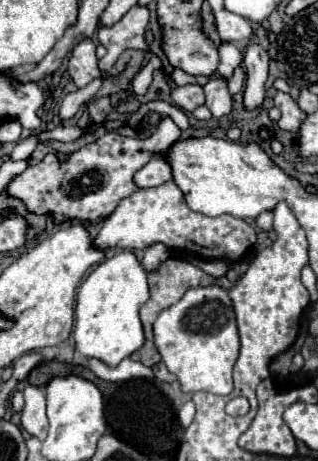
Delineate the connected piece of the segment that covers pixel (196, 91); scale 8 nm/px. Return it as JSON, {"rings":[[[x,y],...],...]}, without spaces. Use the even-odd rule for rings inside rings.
{"rings":[[[185,85],[185,87],[175,87],[173,93],[173,105],[181,107],[183,111],[193,111],[195,107],[205,103],[205,93],[201,85]]]}

